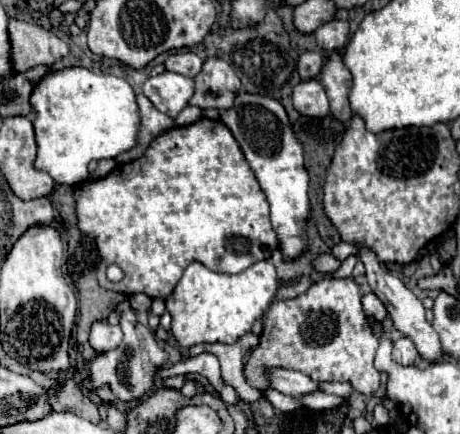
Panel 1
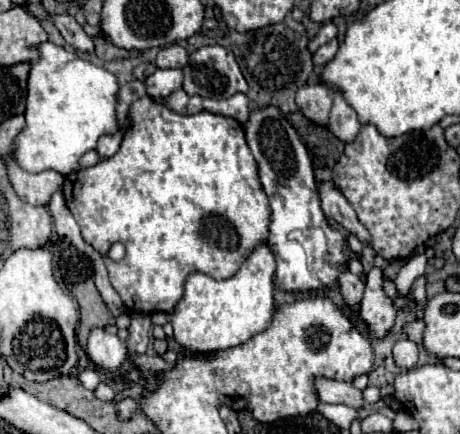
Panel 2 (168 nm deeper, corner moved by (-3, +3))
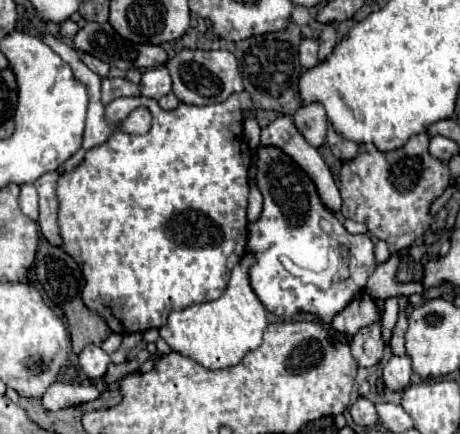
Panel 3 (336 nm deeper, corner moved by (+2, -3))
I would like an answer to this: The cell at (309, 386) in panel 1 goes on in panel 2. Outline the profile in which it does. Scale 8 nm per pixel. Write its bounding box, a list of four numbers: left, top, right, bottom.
[312,378,364,408]

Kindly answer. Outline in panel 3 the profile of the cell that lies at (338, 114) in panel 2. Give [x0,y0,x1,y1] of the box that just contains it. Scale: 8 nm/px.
[327,126,357,162]

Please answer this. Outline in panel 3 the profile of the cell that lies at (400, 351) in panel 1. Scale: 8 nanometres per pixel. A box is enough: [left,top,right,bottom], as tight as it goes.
[383,356,411,390]

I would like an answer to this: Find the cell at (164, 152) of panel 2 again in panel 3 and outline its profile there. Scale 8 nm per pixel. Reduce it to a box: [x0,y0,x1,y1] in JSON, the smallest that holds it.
[57,90,253,334]

